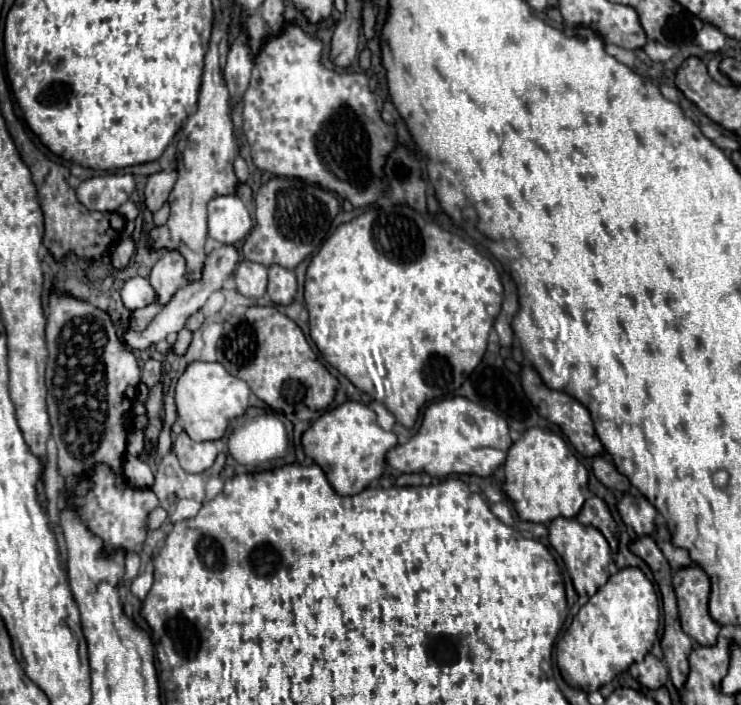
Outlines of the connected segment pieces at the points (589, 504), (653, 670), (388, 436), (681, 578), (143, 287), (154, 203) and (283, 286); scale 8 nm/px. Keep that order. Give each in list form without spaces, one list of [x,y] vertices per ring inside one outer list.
[[[594,495],[587,499],[581,509],[581,513],[577,515],[577,521],[581,521],[583,525],[591,525],[599,529],[612,548],[611,551],[613,553],[617,551],[617,525],[609,508],[601,498]]]
[[[651,653],[641,663],[633,664],[629,669],[629,673],[647,689],[659,689],[669,679],[669,671],[667,671],[665,663],[659,661]]]
[[[347,401],[327,413],[323,413],[301,437],[305,455],[309,455],[327,475],[329,483],[339,495],[357,495],[361,493],[373,479],[381,477],[385,471],[385,455],[389,449],[397,445],[397,435],[393,431],[385,431],[377,423],[375,411],[371,411],[367,405],[357,403],[357,401]]]
[[[697,565],[679,569],[673,577],[673,587],[679,601],[679,617],[683,631],[691,635],[691,639],[699,645],[715,645],[721,625],[713,621],[707,609],[711,591],[711,581],[707,573]]]
[[[143,277],[129,279],[121,289],[121,301],[129,311],[141,309],[141,307],[149,305],[153,299],[155,299],[155,291],[149,285],[149,281]]]
[[[155,173],[149,177],[145,187],[145,205],[151,213],[157,213],[163,207],[175,185],[175,179],[177,173]]]
[[[271,265],[269,267],[269,287],[267,287],[267,295],[271,297],[271,301],[277,305],[291,305],[295,291],[297,291],[295,273],[279,265]]]

